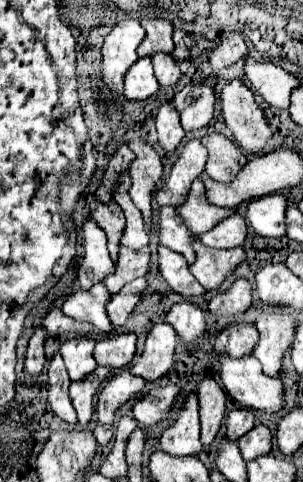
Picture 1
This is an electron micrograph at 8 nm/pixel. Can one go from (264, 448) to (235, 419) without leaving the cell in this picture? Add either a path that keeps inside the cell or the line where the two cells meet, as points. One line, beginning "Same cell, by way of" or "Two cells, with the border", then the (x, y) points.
Two cells, with the border (237, 441), (243, 435), (246, 435), (246, 432), (252, 430), (252, 428), (254, 428), (254, 426), (256, 425), (256, 422), (258, 421)

